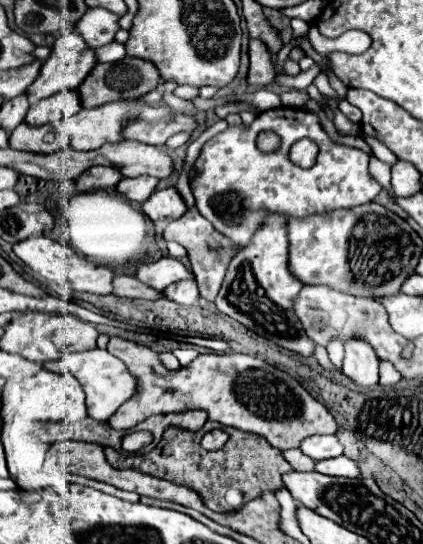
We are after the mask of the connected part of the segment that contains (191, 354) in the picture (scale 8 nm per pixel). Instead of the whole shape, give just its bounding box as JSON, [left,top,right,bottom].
[174,349,200,365]

